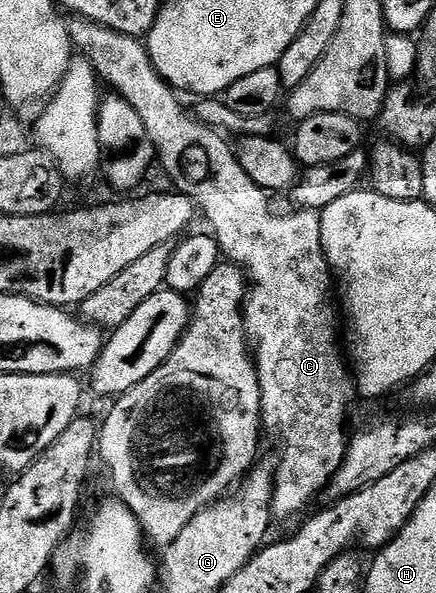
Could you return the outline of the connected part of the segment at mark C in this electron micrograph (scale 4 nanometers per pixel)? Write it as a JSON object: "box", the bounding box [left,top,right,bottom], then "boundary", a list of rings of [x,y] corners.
{"box":[67,16,358,519],"boundary":[[[75,16],[67,19],[68,35],[72,38],[73,47],[77,51],[80,50],[83,57],[92,65],[92,69],[96,71],[101,83],[109,82],[111,89],[120,97],[125,98],[134,112],[138,112],[138,116],[142,119],[142,125],[146,128],[146,136],[150,136],[150,140],[156,149],[156,157],[159,165],[164,165],[166,173],[172,177],[172,182],[177,191],[186,196],[190,196],[197,207],[208,217],[211,233],[216,239],[216,243],[220,246],[220,253],[229,262],[235,262],[241,270],[244,271],[249,283],[250,289],[247,298],[244,300],[244,331],[248,334],[248,341],[251,349],[254,351],[254,361],[256,363],[256,371],[258,372],[258,380],[260,381],[260,421],[263,429],[268,430],[274,437],[280,441],[280,462],[275,463],[276,467],[276,483],[274,484],[274,492],[272,493],[272,512],[277,519],[292,518],[295,514],[303,515],[308,505],[315,500],[319,494],[323,495],[328,489],[329,482],[338,472],[338,468],[348,455],[350,443],[350,433],[348,434],[348,405],[352,401],[357,401],[358,391],[354,381],[353,371],[350,369],[349,359],[346,357],[345,351],[342,349],[342,326],[336,323],[336,306],[338,310],[338,302],[332,299],[332,286],[334,287],[334,275],[328,266],[328,257],[322,248],[322,224],[320,223],[320,215],[315,210],[302,210],[299,208],[289,209],[289,214],[279,214],[272,207],[269,191],[263,190],[258,184],[254,184],[254,180],[250,180],[250,176],[246,176],[246,172],[242,172],[242,164],[236,158],[236,151],[233,143],[221,131],[211,130],[205,122],[200,121],[195,113],[190,112],[180,103],[181,95],[177,93],[171,84],[164,81],[164,77],[154,68],[154,64],[148,55],[148,47],[143,41],[134,36],[126,36],[122,32],[114,32],[110,28],[100,26],[97,22],[89,22],[86,18],[78,18]]]}

